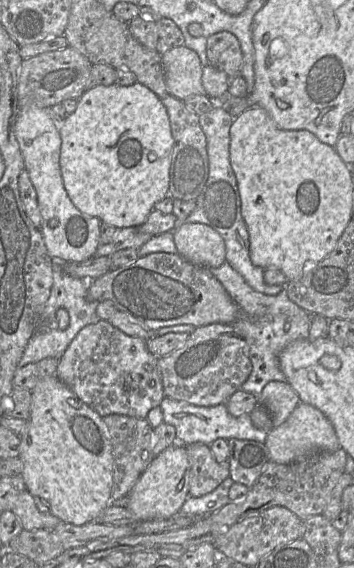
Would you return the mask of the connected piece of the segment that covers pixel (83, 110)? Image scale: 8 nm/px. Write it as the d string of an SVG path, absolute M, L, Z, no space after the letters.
M135 82L130 86L120 86L114 83L109 86L96 86L87 89L78 99L76 110L72 114L67 115L62 123L58 124L61 136L60 169L63 184L69 199L80 212L94 216L101 222L112 225L115 228L138 227L146 221L153 210L154 204L168 196L169 171L174 145L170 120L160 97L145 85L139 82Z

